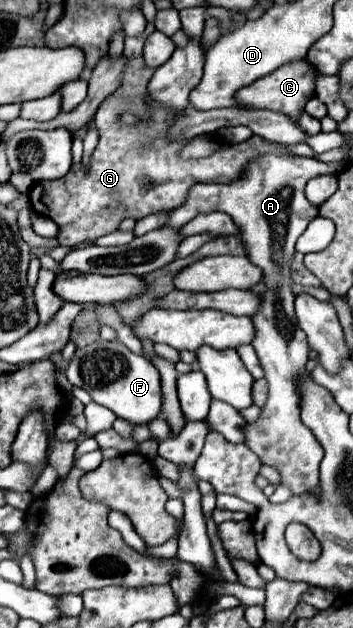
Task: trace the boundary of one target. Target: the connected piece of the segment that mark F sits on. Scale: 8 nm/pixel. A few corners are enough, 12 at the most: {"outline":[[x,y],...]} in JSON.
{"outline":[[118,341],[76,349],[72,385],[132,425],[160,413],[158,369]]}

